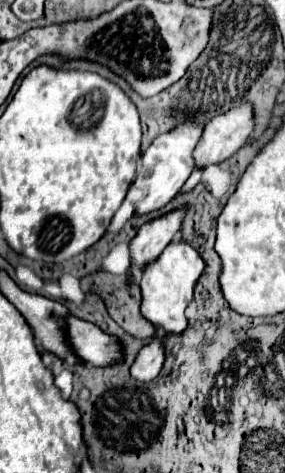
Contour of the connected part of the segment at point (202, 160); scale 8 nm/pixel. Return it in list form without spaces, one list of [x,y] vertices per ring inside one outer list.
[[[242,103],[240,107],[230,109],[224,115],[214,117],[200,137],[200,143],[194,151],[196,169],[206,169],[230,159],[252,133],[252,107]]]

